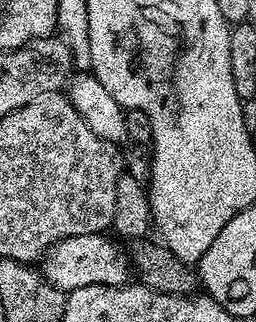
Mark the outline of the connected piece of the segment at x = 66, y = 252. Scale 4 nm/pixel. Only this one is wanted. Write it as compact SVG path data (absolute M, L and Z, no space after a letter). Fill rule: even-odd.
M106 234L69 237L56 243L41 260L41 274L44 279L65 293L85 289L85 285L105 285L121 287L132 278L133 268L126 250L119 251L120 244L114 238L106 239Z

